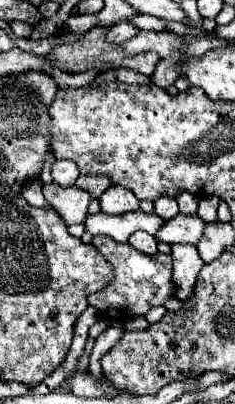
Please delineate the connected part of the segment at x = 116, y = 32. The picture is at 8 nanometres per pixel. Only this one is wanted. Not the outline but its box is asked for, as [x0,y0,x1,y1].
[108,21,140,43]

